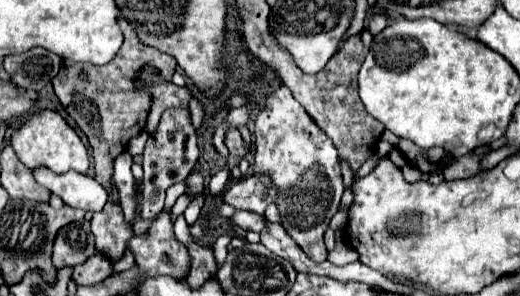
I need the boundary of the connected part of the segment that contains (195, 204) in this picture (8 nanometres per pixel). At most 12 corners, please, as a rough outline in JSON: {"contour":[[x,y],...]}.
{"contour":[[199,194],[184,211],[188,225],[201,214],[205,195]]}

